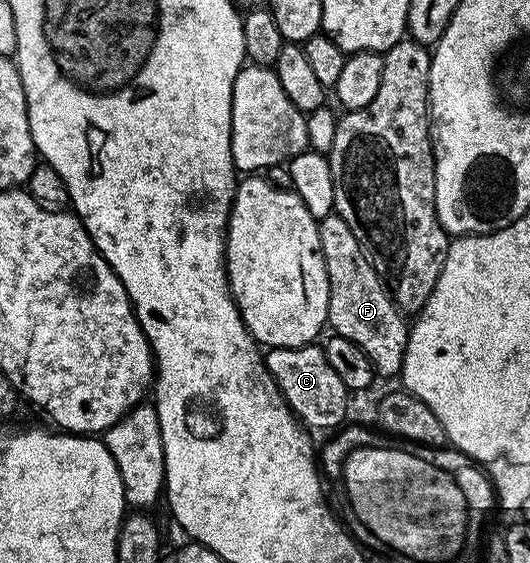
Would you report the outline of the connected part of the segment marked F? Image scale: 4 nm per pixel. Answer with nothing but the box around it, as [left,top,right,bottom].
[318,214,410,377]

